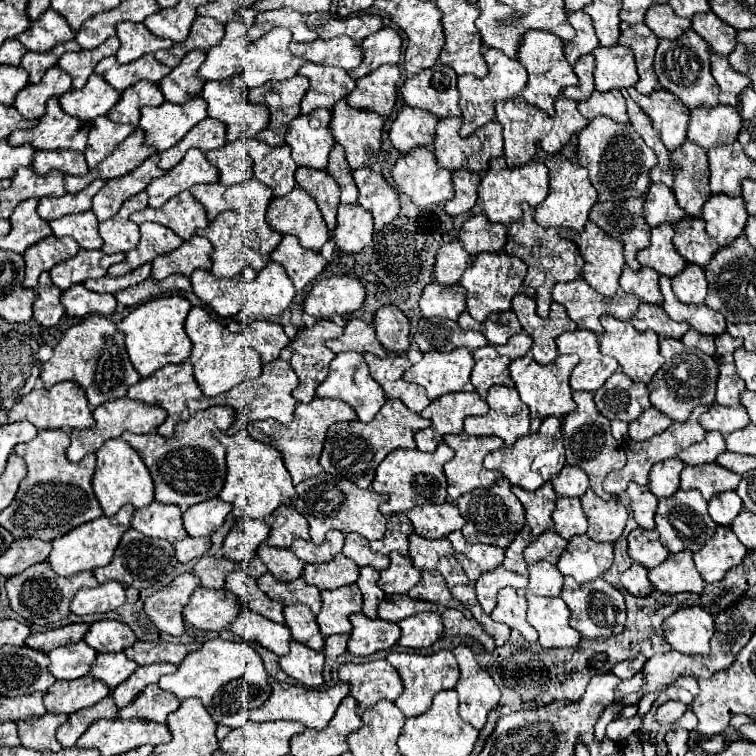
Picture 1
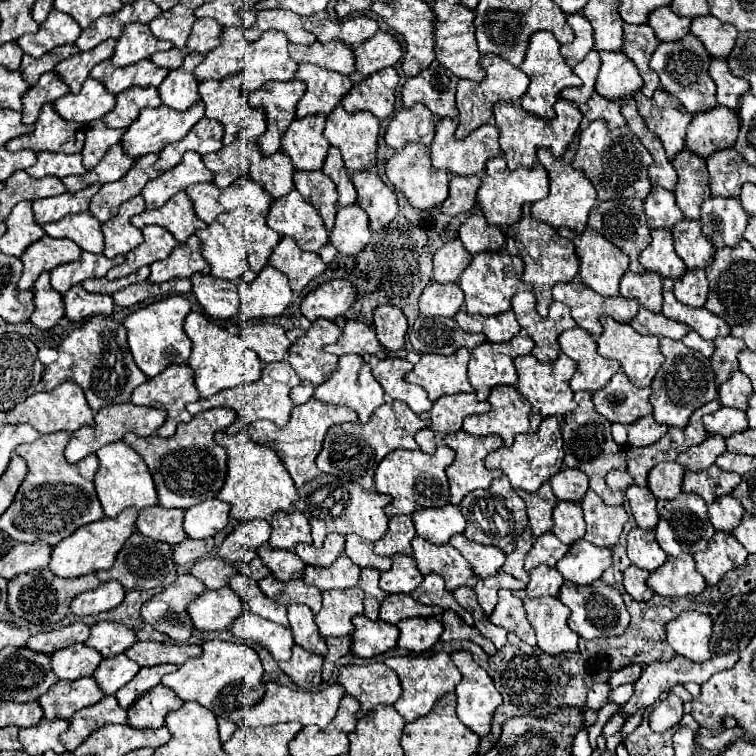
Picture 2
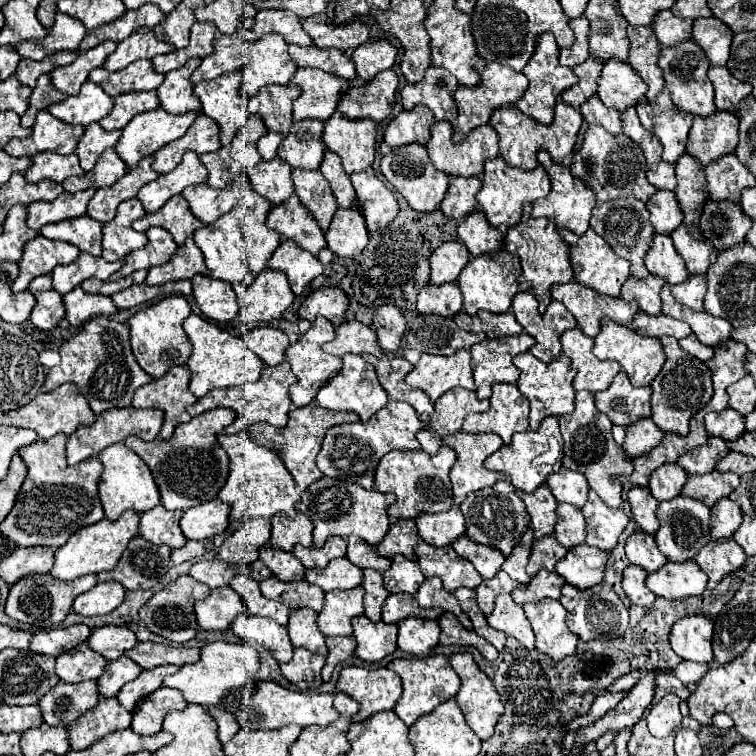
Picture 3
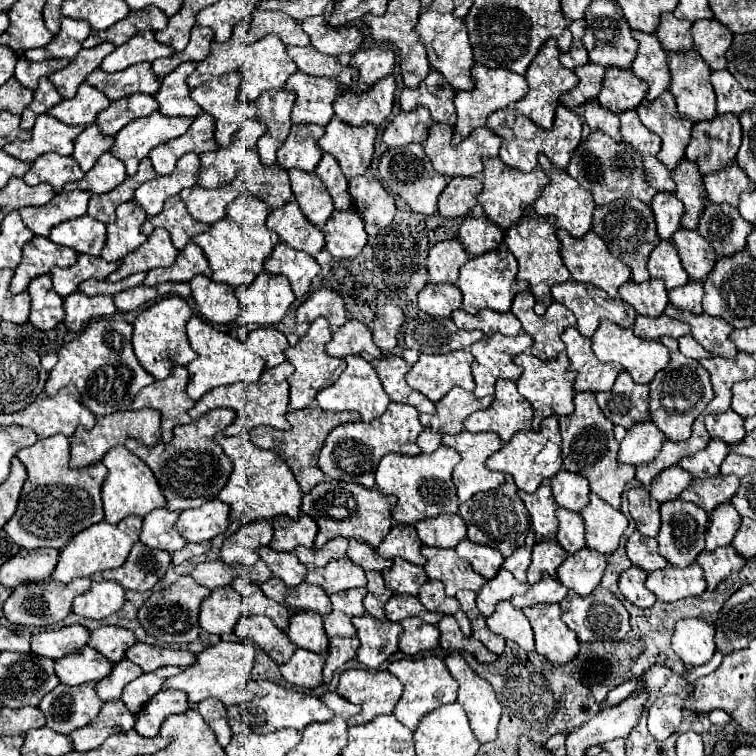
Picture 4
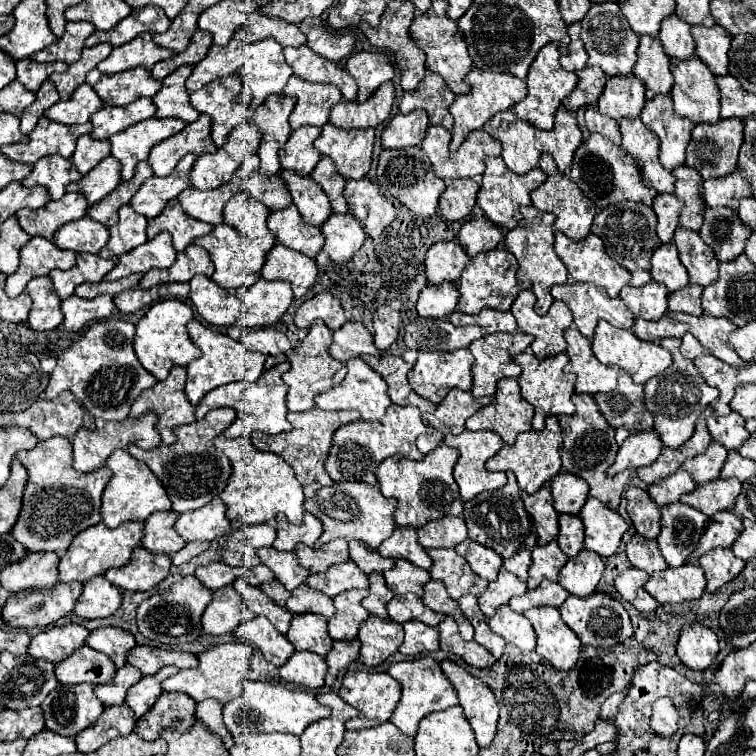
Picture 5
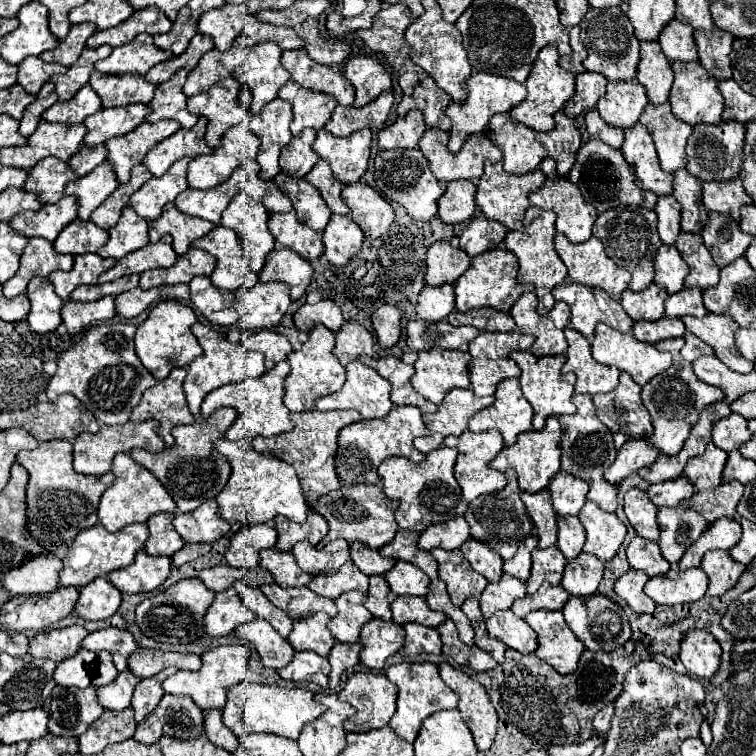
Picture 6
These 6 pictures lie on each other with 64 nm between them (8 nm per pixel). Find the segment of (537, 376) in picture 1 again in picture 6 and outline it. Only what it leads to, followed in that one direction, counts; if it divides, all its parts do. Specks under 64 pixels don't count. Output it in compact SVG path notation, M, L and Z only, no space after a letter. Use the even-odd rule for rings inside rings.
M522 350L522 352L512 352L512 360L522 368L522 374L520 374L518 380L520 380L520 388L522 388L524 398L534 408L534 418L532 418L534 430L544 428L544 422L546 422L548 416L560 416L560 414L576 412L576 406L570 402L570 396L574 392L577 378L574 373L562 374L562 366L566 362L564 354L538 358L532 352Z

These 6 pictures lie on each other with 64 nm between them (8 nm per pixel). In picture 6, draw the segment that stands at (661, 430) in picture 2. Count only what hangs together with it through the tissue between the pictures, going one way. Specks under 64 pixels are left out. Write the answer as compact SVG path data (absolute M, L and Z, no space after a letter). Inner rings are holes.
M630 438L624 442L624 446L618 450L618 456L614 464L604 472L604 478L610 484L620 484L626 476L632 472L652 464L658 458L660 452L648 444L648 438Z

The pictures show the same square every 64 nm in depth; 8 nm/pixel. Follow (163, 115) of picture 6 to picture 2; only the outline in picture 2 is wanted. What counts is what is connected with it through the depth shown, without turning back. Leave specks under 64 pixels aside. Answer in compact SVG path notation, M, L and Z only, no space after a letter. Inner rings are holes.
M190 54L184 58L182 66L170 70L164 82L158 86L162 102L174 110L186 110L194 102L200 100L198 94L198 80L194 78L194 68L204 60L202 54Z

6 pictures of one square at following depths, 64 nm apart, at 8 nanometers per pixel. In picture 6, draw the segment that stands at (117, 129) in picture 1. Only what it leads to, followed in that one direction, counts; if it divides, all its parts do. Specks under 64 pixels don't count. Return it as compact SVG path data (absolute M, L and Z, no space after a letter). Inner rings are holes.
M80 144L78 152L68 160L68 164L72 166L72 170L78 174L78 176L86 176L90 170L94 170L98 164L102 164L108 156L108 150L102 146L96 146L96 148L88 148L84 144Z

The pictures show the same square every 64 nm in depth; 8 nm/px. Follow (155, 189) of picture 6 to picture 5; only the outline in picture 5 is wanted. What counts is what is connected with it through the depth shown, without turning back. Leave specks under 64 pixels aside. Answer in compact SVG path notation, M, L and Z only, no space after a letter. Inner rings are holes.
M186 154L178 162L178 166L174 168L174 172L170 176L148 178L130 200L134 210L144 214L148 220L156 218L172 198L176 198L182 190L186 190L190 186L190 174L188 172L192 170L194 162L196 162L196 156Z

